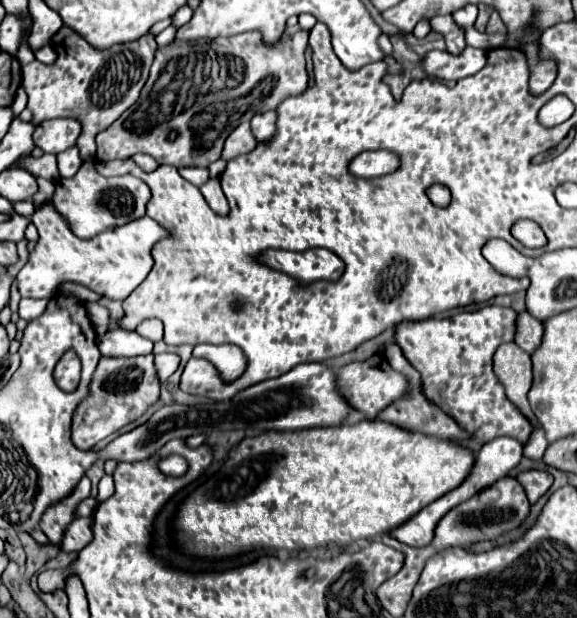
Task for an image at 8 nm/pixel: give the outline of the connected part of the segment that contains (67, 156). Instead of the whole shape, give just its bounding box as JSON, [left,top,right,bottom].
[57,147,81,177]

